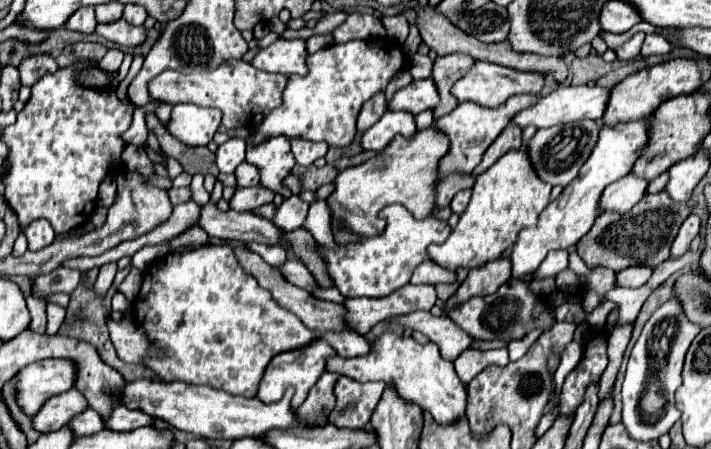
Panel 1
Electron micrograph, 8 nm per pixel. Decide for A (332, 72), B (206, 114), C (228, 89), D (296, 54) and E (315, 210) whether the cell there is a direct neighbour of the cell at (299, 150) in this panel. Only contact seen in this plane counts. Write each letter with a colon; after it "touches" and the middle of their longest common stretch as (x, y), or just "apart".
A: touches (310, 141)
B: apart
C: apart
D: apart
E: apart

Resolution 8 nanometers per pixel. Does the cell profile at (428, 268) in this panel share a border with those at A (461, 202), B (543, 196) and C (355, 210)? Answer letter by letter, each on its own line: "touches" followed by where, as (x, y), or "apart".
A: apart
B: touches (441, 266)
C: apart

